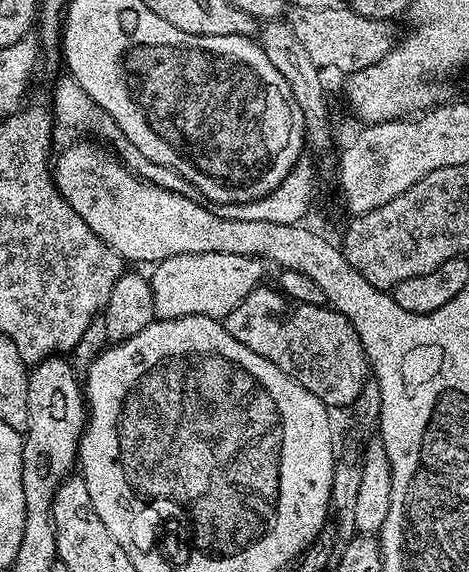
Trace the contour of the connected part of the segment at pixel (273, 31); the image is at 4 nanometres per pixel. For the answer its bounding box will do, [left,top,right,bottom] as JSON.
[257,18,333,153]

